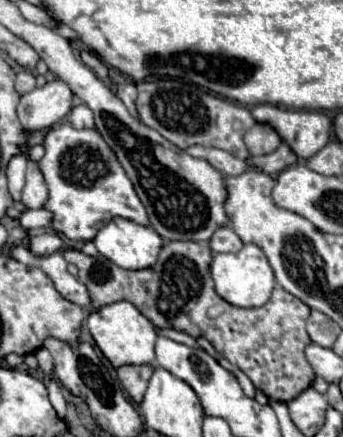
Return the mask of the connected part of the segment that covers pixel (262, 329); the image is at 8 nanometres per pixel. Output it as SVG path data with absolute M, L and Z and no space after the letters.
M171 241L161 249L153 267L139 271L121 269L103 255L89 257L81 251L63 251L63 257L79 269L77 279L87 287L93 309L101 309L103 305L117 301L129 301L157 329L183 331L195 339L205 337L219 357L241 369L271 401L287 403L303 389L311 387L315 373L303 353L311 343L305 329L311 309L279 285L273 289L271 299L263 307L239 309L229 305L215 293L213 279L209 275L209 263L213 257L207 243Z

